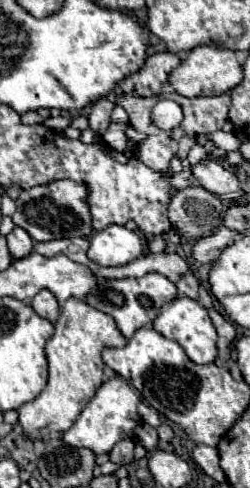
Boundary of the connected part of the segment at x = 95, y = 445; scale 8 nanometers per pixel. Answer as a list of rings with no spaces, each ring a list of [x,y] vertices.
[[[113,377],[97,389],[95,397],[81,411],[81,415],[77,417],[73,427],[63,433],[63,441],[71,447],[77,447],[77,449],[87,447],[95,455],[109,453],[117,441],[131,437],[137,423],[141,423],[141,417],[137,413],[137,405],[139,405],[139,397],[137,397],[135,389],[123,377]]]

